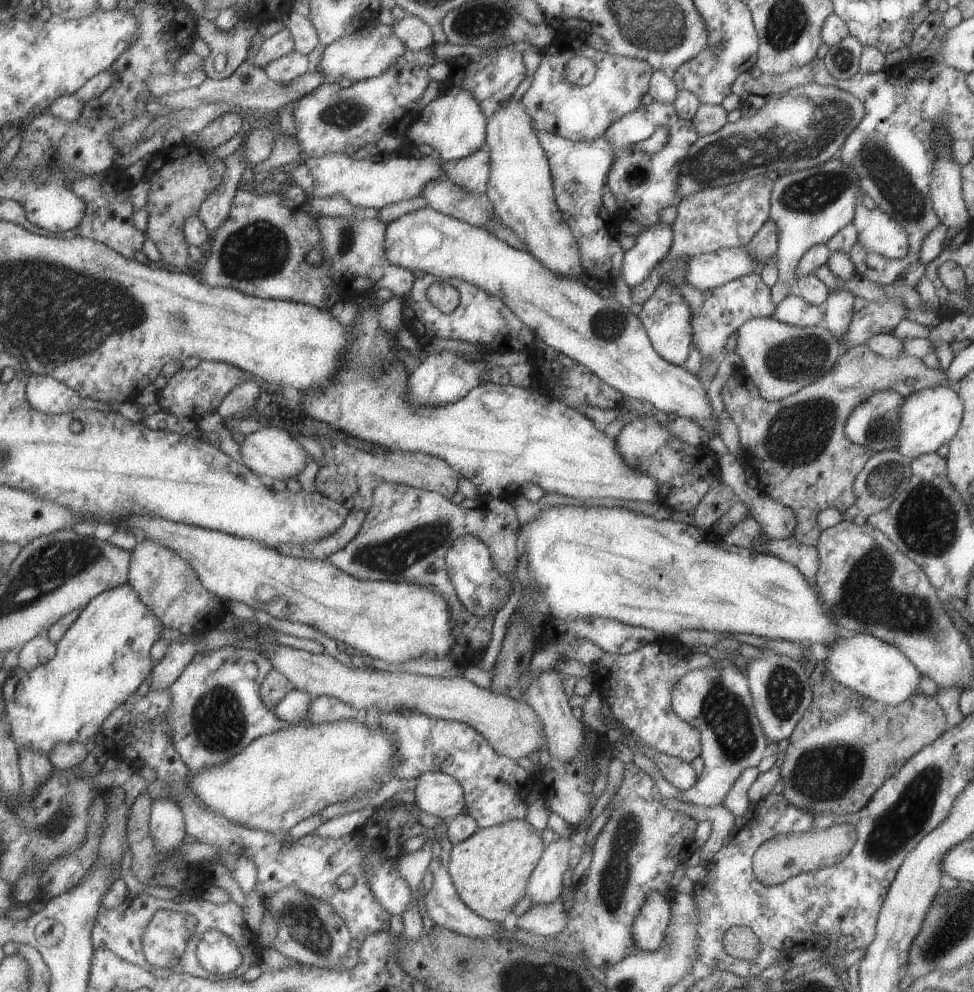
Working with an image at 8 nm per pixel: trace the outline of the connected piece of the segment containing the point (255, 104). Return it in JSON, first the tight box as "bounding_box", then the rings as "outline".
{"bounding_box":[159,61,330,111],"outline":[[[246,61],[230,78],[215,81],[210,80],[196,89],[186,89],[160,97],[159,102],[165,111],[179,111],[180,109],[199,109],[208,103],[234,103],[245,109],[262,109],[265,111],[278,111],[286,108],[288,104],[299,101],[301,98],[312,94],[319,86],[330,82],[321,72],[307,72],[296,77],[294,82],[283,85],[271,78],[269,72],[256,63]]]}

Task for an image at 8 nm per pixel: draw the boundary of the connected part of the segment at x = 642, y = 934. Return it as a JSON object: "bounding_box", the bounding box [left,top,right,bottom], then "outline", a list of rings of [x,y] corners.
{"bounding_box":[633,892,670,951],"outline":[[[661,892],[650,893],[633,926],[637,948],[653,951],[664,940],[670,921],[669,898]]]}

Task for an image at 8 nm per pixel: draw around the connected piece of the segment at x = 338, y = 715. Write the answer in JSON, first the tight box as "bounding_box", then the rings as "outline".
{"bounding_box":[303,695,366,725],"outline":[[[324,695],[315,698],[311,709],[311,718],[303,724],[321,725],[338,721],[366,722],[366,714],[357,706],[348,704],[341,698]]]}

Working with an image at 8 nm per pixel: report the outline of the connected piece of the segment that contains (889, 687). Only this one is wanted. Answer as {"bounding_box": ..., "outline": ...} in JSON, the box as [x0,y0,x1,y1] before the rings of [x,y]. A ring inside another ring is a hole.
{"bounding_box":[826,633,922,705],"outline":[[[868,633],[838,637],[828,647],[826,664],[836,682],[887,705],[900,704],[919,691],[922,674],[916,665],[897,646]]]}

